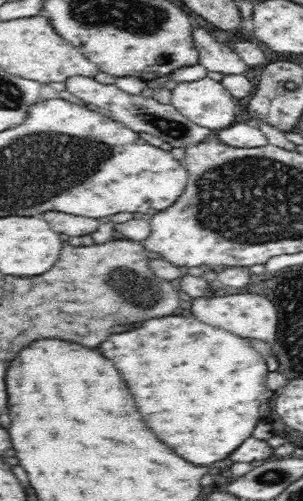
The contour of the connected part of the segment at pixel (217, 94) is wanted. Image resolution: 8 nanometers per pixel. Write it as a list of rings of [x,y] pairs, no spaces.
[[[208,76],[190,82],[178,82],[170,93],[170,103],[190,121],[219,130],[234,124],[236,99],[224,86]]]

